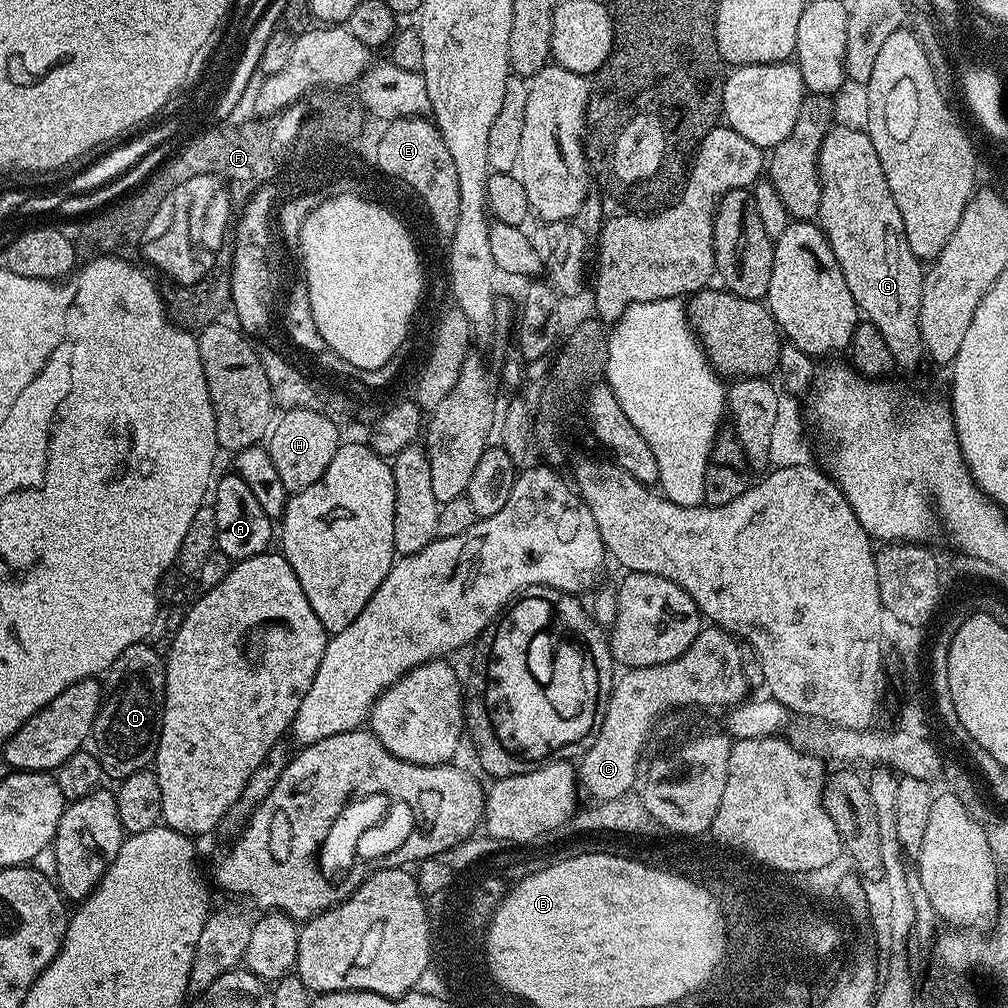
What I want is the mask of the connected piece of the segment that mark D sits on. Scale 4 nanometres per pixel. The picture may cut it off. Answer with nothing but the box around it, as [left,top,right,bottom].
[90,642,166,782]

